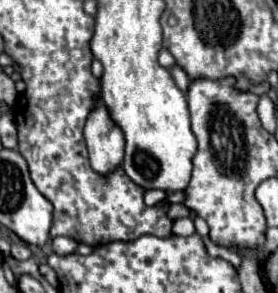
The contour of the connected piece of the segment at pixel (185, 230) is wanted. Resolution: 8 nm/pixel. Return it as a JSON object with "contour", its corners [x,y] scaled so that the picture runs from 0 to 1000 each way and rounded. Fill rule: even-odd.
{"contour":[[[687,744],[629,751],[629,765],[622,765],[622,799],[629,799],[629,805],[687,805],[687,799],[701,799],[694,751],[687,751]]]}

